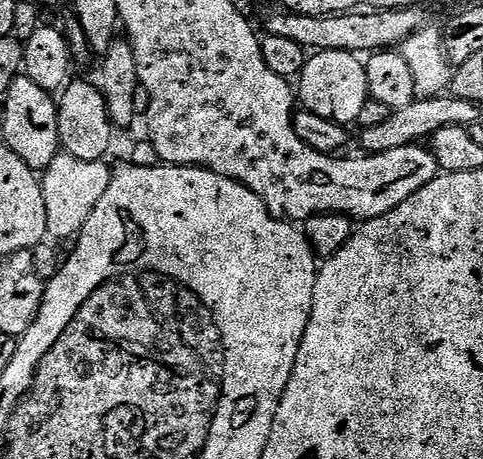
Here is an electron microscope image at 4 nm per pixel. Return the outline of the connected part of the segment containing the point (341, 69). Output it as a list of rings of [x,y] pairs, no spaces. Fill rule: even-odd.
[[[316,51],[310,56],[297,79],[297,99],[306,110],[334,123],[354,124],[369,98],[364,60],[349,51]]]

